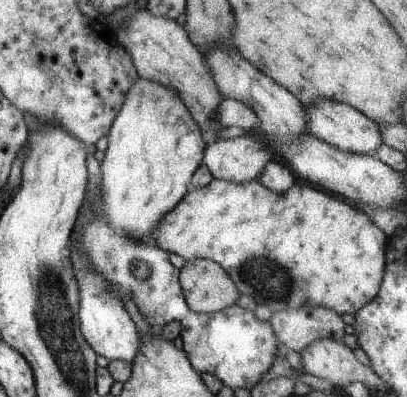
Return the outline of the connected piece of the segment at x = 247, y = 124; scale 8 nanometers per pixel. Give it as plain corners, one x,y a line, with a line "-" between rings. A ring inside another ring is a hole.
230,98
223,99
216,113
216,123
223,129
237,127
250,130
258,124
256,112
244,102

